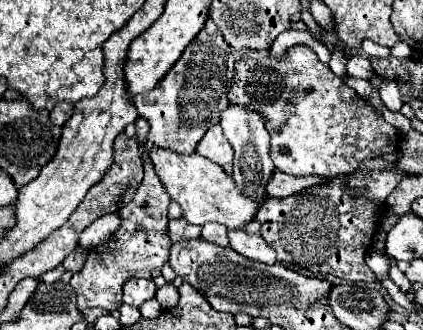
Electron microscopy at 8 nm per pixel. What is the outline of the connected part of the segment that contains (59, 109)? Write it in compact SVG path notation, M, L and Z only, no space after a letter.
M59 103L59 105L55 105L55 109L49 113L51 115L51 123L53 125L63 125L69 117L71 117L71 113L73 113L73 105L71 103Z

